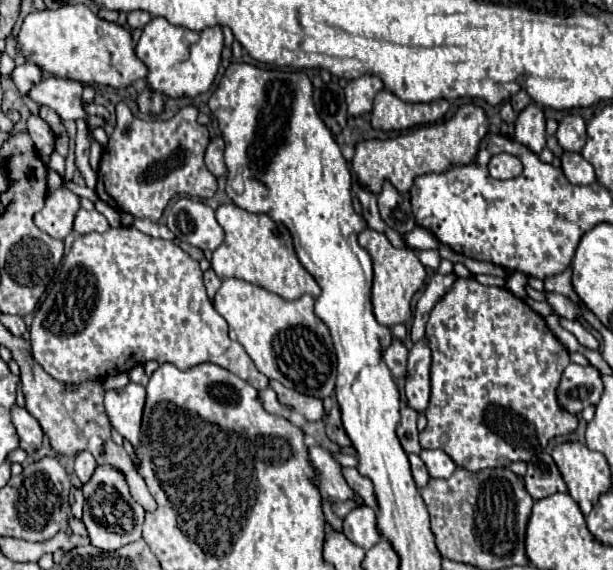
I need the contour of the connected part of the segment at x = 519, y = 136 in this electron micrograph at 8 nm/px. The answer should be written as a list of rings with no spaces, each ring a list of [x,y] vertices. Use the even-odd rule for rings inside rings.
[[[529,104],[519,112],[515,120],[515,140],[529,146],[533,152],[541,152],[545,146],[545,114],[537,104]]]

